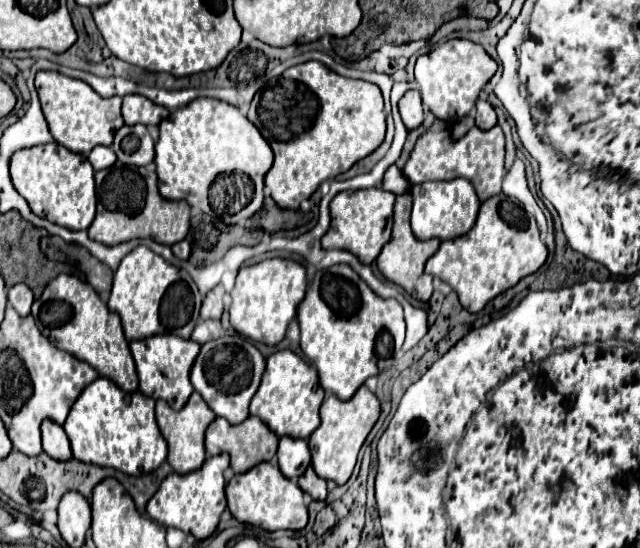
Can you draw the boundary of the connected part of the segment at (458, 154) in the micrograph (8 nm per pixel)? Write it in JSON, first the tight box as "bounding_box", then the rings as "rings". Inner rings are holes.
{"bounding_box":[404,119,504,201],"rings":[[[436,119],[432,127],[422,133],[410,153],[410,159],[404,165],[404,175],[412,185],[436,179],[456,179],[464,177],[474,183],[480,201],[486,201],[492,195],[500,193],[502,175],[504,175],[504,133],[500,125],[494,125],[490,131],[472,127],[462,139],[452,139],[452,121]]]}

